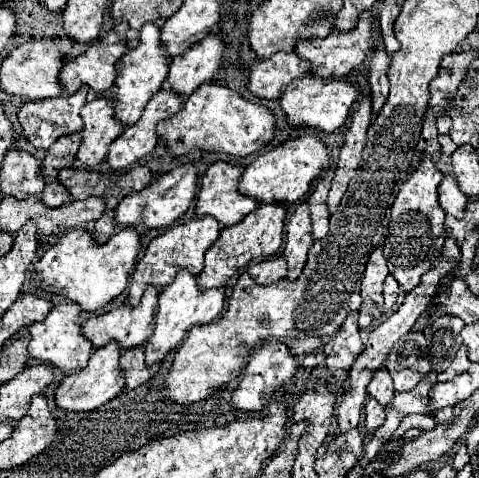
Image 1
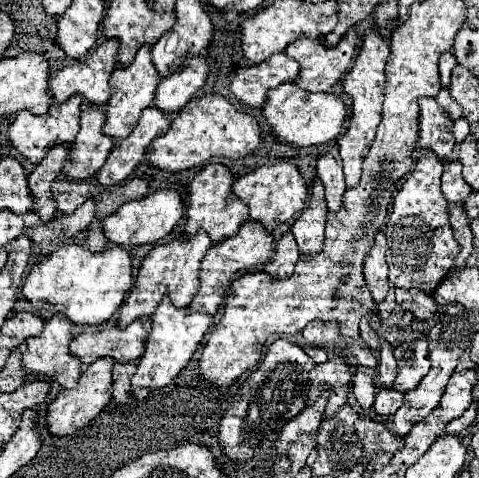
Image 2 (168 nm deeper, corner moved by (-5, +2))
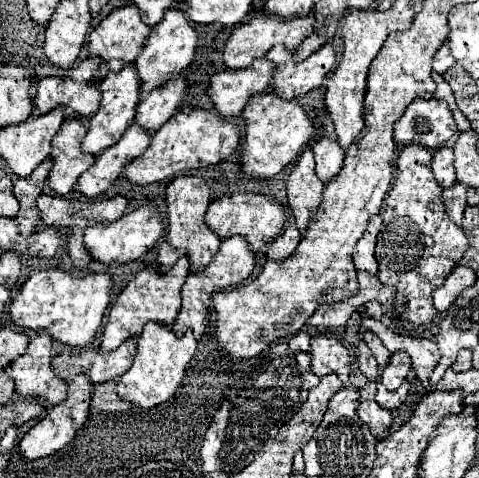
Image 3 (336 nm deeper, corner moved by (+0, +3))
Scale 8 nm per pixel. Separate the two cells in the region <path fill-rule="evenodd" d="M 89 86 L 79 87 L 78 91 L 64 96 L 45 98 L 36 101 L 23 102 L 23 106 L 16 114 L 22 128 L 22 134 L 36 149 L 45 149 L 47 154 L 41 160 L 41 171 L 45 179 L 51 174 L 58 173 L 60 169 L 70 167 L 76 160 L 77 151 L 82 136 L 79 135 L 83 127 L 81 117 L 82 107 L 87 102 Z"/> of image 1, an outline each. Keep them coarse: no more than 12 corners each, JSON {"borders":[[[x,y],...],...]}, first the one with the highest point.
{"borders":[[[89,86],[23,102],[16,114],[36,149],[80,132]],[[70,133],[52,143],[41,171],[45,179],[73,165],[81,138]]]}

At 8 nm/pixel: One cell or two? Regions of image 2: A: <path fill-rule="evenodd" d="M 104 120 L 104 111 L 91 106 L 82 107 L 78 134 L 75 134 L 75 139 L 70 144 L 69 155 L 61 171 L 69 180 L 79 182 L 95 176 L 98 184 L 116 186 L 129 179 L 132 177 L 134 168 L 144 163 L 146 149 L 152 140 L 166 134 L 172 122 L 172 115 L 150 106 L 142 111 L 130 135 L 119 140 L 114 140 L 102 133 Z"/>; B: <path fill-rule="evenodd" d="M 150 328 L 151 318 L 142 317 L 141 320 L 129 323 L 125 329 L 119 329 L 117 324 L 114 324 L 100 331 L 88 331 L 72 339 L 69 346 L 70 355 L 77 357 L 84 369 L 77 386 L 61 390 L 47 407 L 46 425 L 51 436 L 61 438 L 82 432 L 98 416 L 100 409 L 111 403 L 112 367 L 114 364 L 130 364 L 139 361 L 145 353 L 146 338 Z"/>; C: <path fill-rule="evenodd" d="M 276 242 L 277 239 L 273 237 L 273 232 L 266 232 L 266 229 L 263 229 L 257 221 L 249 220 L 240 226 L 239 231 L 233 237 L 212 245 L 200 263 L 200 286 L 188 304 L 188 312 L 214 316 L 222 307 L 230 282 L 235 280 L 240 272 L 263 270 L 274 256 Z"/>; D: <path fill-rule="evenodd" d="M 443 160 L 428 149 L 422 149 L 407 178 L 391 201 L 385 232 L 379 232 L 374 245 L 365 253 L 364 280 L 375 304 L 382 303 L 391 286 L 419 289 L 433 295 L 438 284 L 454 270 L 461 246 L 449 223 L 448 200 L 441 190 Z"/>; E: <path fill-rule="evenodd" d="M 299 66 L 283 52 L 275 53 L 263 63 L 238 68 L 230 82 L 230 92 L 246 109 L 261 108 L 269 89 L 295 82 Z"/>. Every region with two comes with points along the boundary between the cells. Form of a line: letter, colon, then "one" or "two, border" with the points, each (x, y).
A: two, border (115, 140), (108, 156), (95, 175)
B: two, border (113, 364), (103, 356), (84, 367)
C: one
D: two, border (384, 233), (383, 238), (386, 242), (384, 259), (388, 269), (387, 279), (391, 285)
E: one

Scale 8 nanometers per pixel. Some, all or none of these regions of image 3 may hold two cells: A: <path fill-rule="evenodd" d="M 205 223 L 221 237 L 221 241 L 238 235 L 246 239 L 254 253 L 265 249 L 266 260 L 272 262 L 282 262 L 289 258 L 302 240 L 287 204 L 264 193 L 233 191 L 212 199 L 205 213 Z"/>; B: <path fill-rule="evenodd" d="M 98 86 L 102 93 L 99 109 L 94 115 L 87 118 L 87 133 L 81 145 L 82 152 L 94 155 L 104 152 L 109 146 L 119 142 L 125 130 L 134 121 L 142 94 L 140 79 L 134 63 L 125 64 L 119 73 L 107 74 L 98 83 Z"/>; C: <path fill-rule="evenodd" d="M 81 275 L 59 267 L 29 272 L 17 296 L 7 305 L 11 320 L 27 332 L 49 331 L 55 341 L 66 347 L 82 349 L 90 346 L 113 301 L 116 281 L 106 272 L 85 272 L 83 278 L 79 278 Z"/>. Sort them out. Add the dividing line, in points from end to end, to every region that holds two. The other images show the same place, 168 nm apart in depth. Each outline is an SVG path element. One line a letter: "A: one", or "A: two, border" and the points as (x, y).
A: two, border (289, 214), (282, 232), (265, 248)
B: one
C: one

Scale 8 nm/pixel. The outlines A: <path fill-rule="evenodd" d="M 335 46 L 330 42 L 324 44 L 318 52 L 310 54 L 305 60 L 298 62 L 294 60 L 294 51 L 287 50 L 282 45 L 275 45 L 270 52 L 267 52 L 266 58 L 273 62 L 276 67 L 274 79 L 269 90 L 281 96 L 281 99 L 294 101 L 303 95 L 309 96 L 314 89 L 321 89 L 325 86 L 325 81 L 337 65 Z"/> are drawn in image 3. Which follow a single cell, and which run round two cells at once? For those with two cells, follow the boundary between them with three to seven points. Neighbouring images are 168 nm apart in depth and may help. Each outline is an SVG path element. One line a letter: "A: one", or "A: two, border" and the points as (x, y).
A: one

